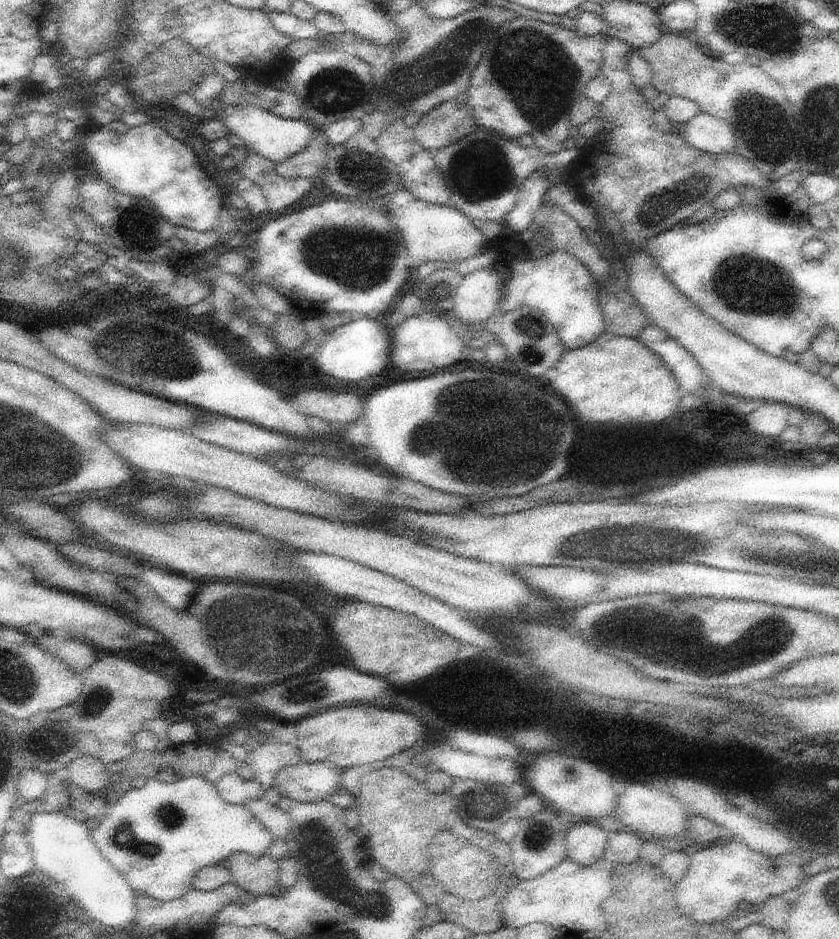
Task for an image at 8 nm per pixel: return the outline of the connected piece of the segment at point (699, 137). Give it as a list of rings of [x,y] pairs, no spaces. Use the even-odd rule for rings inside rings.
[[[701,112],[687,124],[683,138],[695,150],[715,156],[733,154],[737,148],[735,128],[727,120]]]

